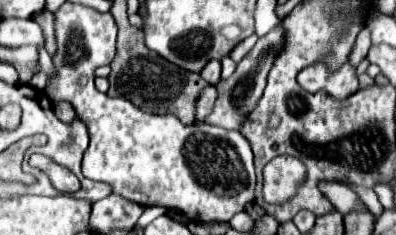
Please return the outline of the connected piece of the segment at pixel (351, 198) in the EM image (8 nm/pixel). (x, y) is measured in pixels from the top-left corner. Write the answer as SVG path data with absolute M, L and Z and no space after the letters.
M322 180L318 182L318 188L320 192L342 212L342 214L348 214L350 210L358 208L358 204L362 204L362 200L358 198L356 192L352 192L350 188L338 184L338 182L328 182L328 180Z

